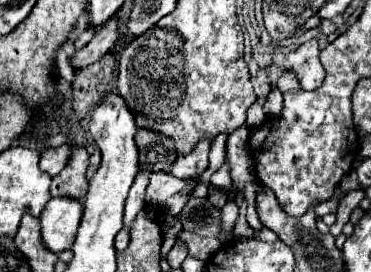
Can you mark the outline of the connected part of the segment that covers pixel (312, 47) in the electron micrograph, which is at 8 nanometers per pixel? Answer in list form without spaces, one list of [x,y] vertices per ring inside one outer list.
[[[310,40],[302,46],[298,46],[290,54],[274,52],[272,64],[280,66],[284,70],[294,70],[296,78],[300,80],[300,86],[306,88],[306,90],[314,90],[322,84],[322,78],[324,78],[324,70],[322,70],[318,54],[320,54],[318,42]]]

